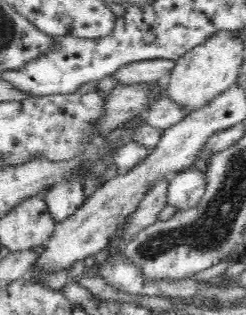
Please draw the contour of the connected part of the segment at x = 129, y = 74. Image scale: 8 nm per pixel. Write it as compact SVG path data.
M169 59L129 62L116 69L110 77L116 85L152 84L157 79L165 79L174 63Z

